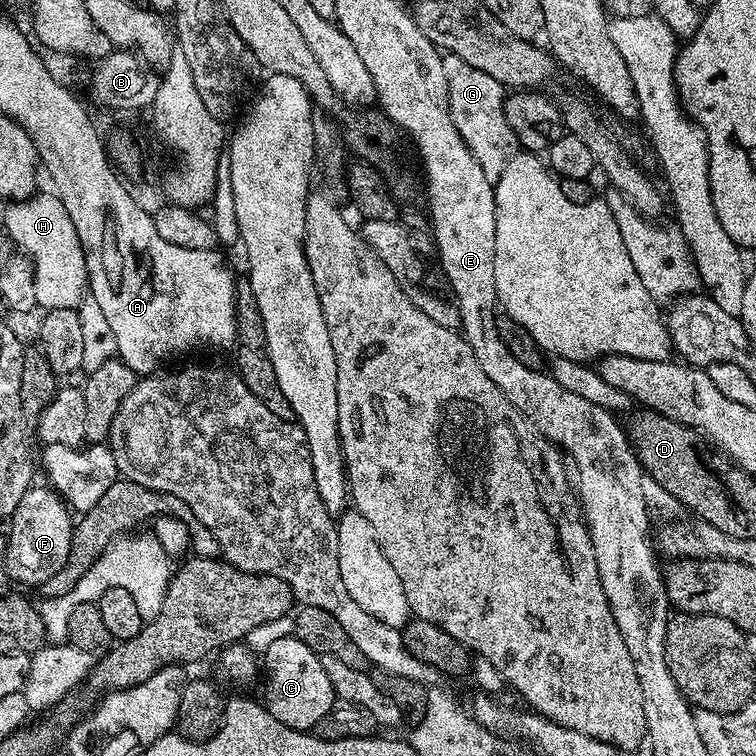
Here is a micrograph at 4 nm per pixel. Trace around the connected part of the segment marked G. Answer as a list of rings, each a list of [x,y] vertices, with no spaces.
[[[456,55],[444,56],[443,69],[446,73],[448,110],[460,137],[466,142],[472,156],[482,166],[483,174],[495,181],[505,168],[506,162],[519,151],[519,137],[506,122],[503,99],[506,89],[490,74],[477,70]]]

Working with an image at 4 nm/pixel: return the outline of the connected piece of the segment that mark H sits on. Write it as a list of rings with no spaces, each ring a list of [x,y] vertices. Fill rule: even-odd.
[[[51,191],[33,194],[27,200],[12,202],[4,212],[3,231],[13,245],[32,262],[36,302],[41,309],[75,308],[82,318],[82,369],[85,373],[98,370],[102,362],[117,359],[118,341],[105,314],[88,292],[88,271],[78,230],[66,214],[66,206]],[[84,300],[84,301],[83,301]],[[81,303],[81,304],[80,304]]]

